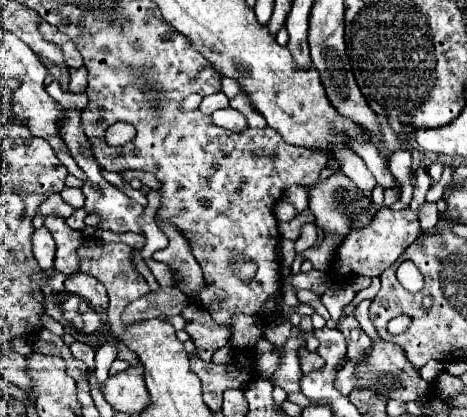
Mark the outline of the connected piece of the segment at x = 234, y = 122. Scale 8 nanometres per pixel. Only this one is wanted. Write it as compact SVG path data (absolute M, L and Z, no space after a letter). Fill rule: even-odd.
M230 106L224 108L224 110L216 110L216 112L212 114L212 122L214 122L216 126L226 128L226 130L232 130L232 132L242 132L242 130L248 128L246 118L244 118L238 110L234 110L234 108L230 108Z

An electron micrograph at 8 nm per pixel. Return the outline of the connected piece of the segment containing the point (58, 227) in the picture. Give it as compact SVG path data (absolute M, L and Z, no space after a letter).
M46 216L44 226L50 228L50 234L56 240L56 260L54 260L54 270L72 276L80 272L80 258L76 248L80 248L80 238L82 232L76 232L66 226L64 218L58 216Z

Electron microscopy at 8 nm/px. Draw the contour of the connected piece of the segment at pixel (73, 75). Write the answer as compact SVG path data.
M78 68L78 70L68 70L70 74L70 84L68 84L68 92L84 92L88 84L87 71L84 68Z

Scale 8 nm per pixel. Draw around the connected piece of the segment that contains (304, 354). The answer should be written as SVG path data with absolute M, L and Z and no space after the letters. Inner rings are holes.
M305 346L299 350L299 360L303 374L308 374L308 372L314 370L314 366L316 366L314 362L316 362L316 360L318 360L318 368L324 366L324 360L320 358L320 354L310 353Z

